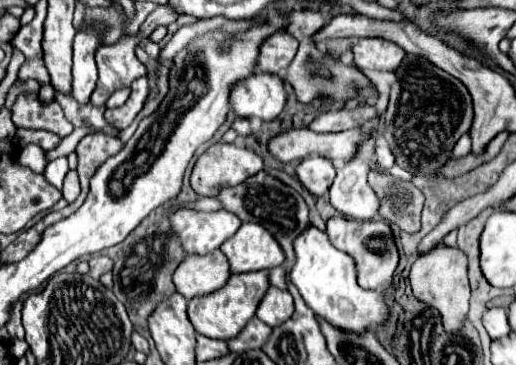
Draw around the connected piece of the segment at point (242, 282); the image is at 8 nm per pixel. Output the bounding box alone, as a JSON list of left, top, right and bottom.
[188,270,270,340]

